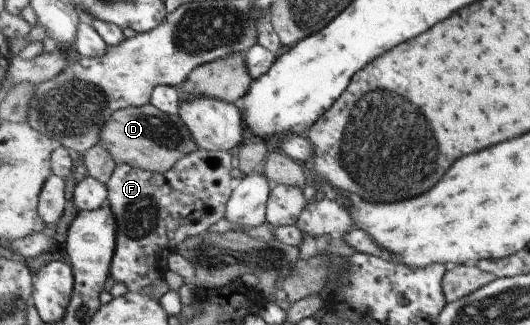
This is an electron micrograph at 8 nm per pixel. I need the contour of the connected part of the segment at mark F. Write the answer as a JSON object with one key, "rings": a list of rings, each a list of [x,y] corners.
{"rings":[[[198,149],[185,156],[172,170],[155,173],[128,163],[117,165],[110,182],[108,204],[114,211],[118,223],[117,252],[111,265],[110,277],[115,282],[122,282],[130,291],[140,291],[162,279],[169,270],[169,256],[176,246],[187,238],[205,233],[212,224],[227,216],[227,206],[233,196],[237,183],[232,178],[232,156],[227,151],[206,151]]]}

